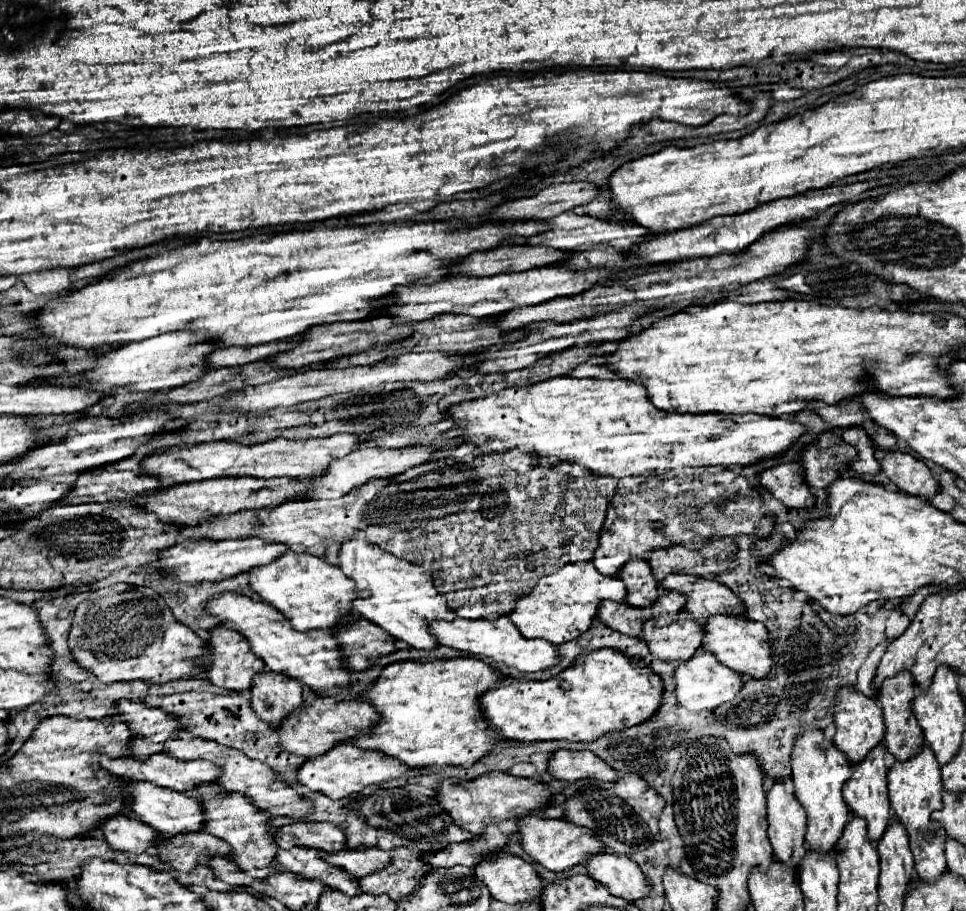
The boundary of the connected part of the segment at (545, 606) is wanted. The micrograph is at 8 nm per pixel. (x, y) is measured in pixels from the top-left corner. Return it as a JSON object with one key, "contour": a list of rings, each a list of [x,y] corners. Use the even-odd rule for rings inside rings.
{"contour":[[[570,563],[552,575],[540,577],[530,595],[516,601],[516,609],[508,615],[526,639],[546,639],[554,645],[578,639],[592,627],[602,601],[626,601],[626,585],[618,577],[602,577],[592,563]]]}

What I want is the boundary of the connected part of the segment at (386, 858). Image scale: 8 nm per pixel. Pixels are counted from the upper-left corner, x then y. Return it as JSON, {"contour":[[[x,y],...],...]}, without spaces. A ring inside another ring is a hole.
{"contour":[[[344,849],[332,855],[324,855],[324,859],[330,865],[336,865],[344,871],[348,871],[354,877],[366,877],[370,873],[376,873],[378,869],[384,869],[390,865],[392,855],[382,849]]]}

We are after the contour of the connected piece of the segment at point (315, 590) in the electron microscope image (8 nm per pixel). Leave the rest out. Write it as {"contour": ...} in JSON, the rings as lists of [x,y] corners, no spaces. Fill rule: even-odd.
{"contour":[[[286,551],[286,555],[274,563],[252,569],[248,575],[252,591],[258,593],[262,601],[274,605],[284,617],[288,617],[292,627],[298,631],[334,629],[342,625],[348,615],[352,615],[350,611],[356,595],[350,577],[346,577],[340,567],[332,567],[314,555],[296,555],[294,551]]]}

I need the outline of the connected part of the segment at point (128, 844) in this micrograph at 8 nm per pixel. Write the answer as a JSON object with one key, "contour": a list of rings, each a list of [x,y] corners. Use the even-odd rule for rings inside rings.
{"contour":[[[116,815],[110,821],[104,821],[102,833],[110,847],[132,853],[132,855],[146,853],[150,847],[164,843],[162,833],[158,833],[156,829],[150,829],[150,825],[146,825],[134,817],[126,817],[126,815]]]}

